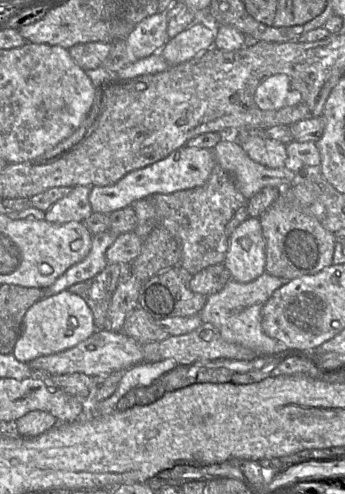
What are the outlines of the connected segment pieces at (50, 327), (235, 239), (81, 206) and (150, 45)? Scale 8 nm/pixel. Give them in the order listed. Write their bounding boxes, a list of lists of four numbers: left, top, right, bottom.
[[13,290,96,363],[224,217,265,283],[44,186,93,224],[125,12,169,63]]

